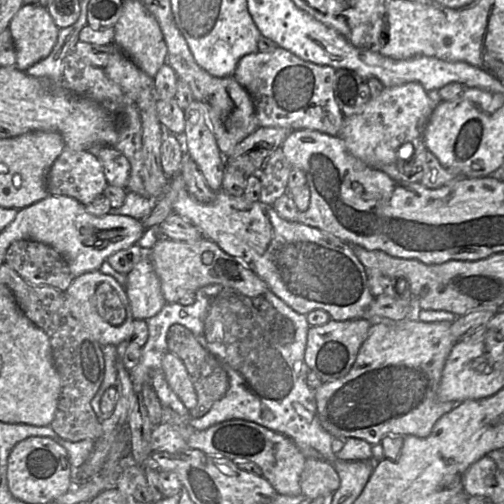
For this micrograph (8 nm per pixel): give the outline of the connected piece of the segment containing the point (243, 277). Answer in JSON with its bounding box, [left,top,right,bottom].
[146,236,269,303]

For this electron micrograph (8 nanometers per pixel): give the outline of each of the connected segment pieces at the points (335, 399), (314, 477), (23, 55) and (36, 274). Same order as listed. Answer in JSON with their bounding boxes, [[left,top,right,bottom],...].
[[315,316,458,445],[301,458,339,501],[8,3,60,72],[5,239,75,291]]

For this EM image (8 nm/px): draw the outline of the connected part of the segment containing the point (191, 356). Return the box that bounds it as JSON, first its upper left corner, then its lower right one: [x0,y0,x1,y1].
[167,324,230,419]

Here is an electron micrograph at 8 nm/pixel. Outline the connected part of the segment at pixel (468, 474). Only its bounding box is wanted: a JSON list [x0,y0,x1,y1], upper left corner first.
[464,455,497,498]

